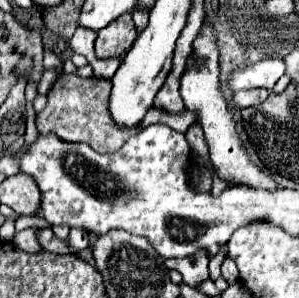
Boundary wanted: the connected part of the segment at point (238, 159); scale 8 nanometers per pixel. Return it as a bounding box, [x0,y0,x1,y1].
[181,18,277,190]

